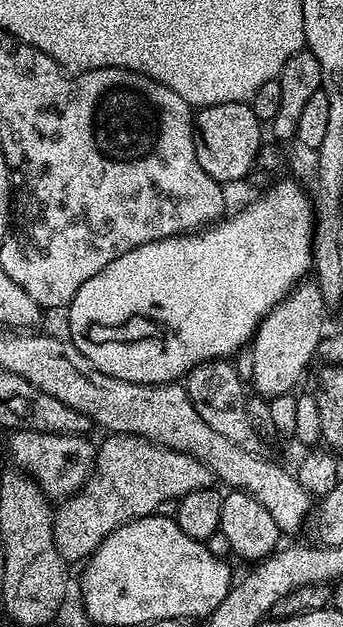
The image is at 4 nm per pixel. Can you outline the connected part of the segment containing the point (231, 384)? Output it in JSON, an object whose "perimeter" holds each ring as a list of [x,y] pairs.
{"perimeter":[[[222,358],[196,364],[188,372],[182,386],[194,409],[198,409],[198,417],[202,417],[202,421],[206,421],[206,425],[210,425],[214,433],[222,433],[226,441],[234,441],[234,445],[242,445],[242,449],[259,452],[262,437],[254,429],[248,416],[248,399],[244,395],[245,380],[239,370],[228,363],[231,362],[227,358]]]}

